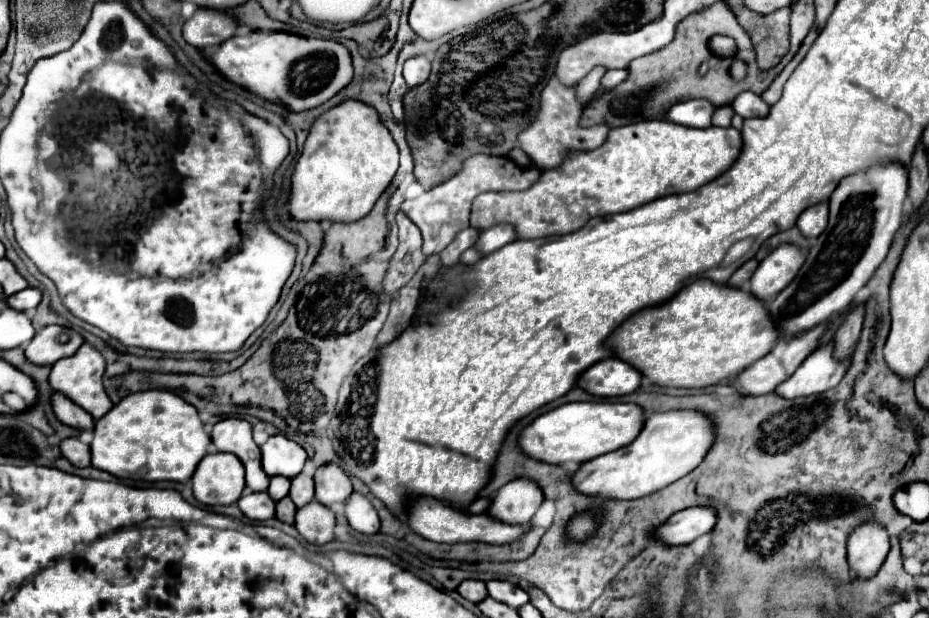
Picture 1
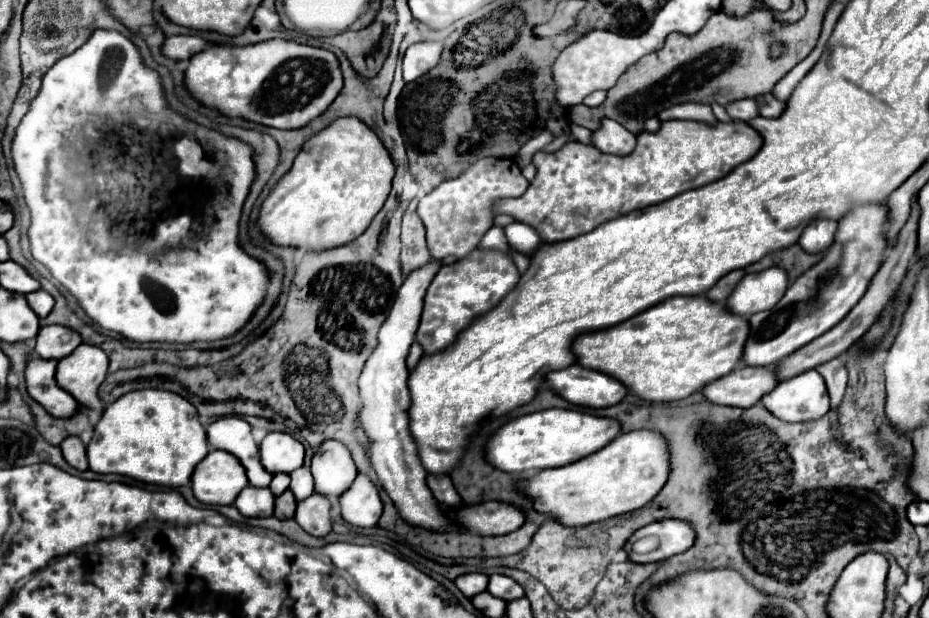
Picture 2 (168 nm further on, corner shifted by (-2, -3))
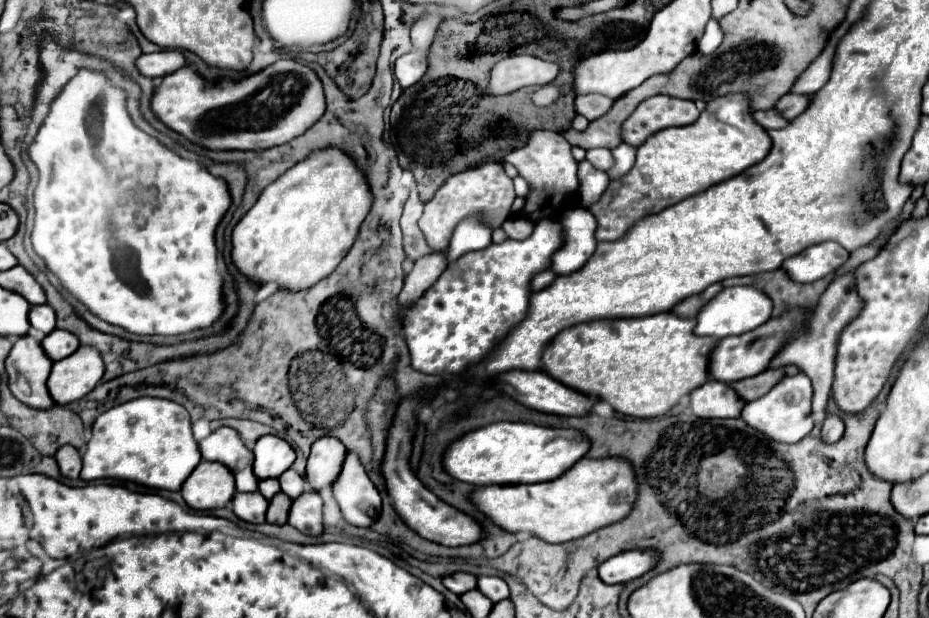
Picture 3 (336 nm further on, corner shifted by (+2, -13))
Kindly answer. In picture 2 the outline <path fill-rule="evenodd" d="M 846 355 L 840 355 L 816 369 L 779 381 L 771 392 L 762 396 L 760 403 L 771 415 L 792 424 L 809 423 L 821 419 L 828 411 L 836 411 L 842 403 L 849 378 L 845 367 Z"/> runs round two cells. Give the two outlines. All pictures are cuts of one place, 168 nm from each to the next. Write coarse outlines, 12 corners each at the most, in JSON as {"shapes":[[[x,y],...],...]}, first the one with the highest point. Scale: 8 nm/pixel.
{"shapes":[[[846,355],[815,370],[824,379],[831,411],[842,403],[849,378]],[[806,370],[779,381],[760,403],[792,424],[830,409],[822,375]]]}

